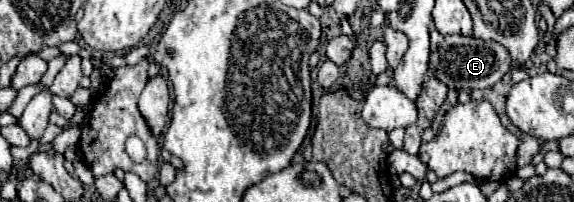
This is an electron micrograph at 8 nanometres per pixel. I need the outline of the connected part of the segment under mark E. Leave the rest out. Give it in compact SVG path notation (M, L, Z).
M446 35L444 43L430 55L430 73L452 89L486 89L498 83L512 67L512 57L506 47L496 41L482 41L464 35Z

